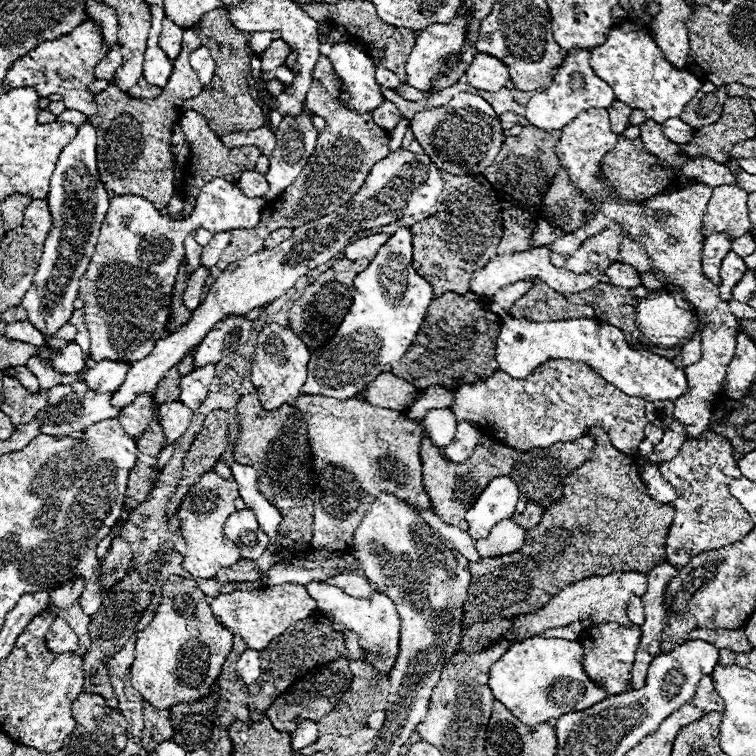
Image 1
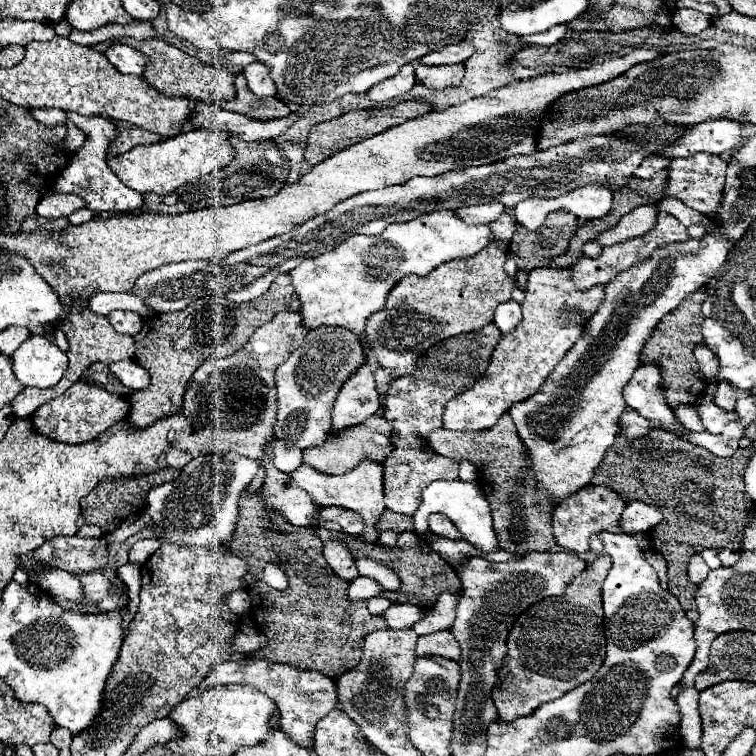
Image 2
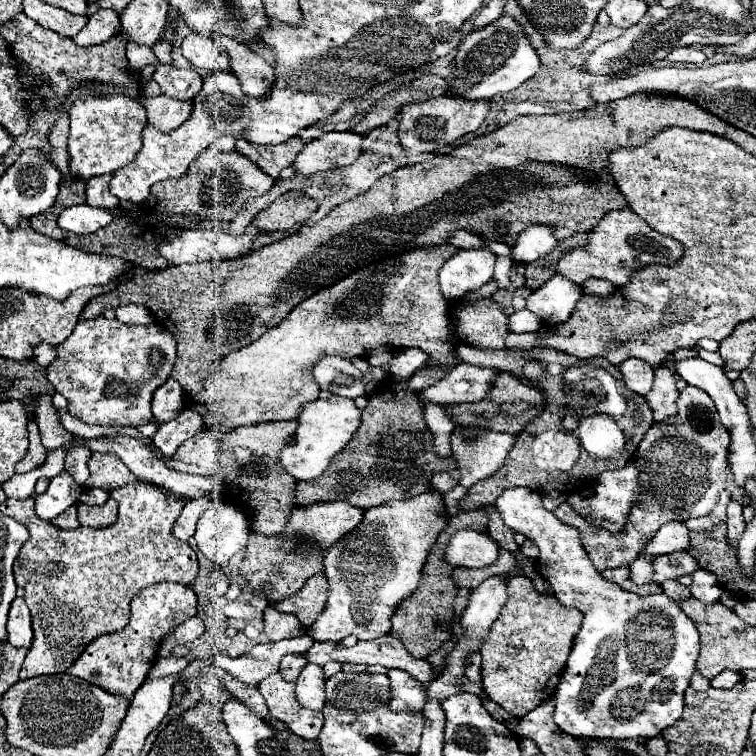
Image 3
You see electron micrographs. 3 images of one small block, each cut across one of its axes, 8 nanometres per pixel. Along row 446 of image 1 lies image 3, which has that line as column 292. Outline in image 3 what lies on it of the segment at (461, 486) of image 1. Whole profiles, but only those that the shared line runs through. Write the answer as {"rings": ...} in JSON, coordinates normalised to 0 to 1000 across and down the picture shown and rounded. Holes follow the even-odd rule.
{"rings":[[[394,556],[349,558],[349,563],[328,563],[328,566],[320,563],[302,574],[286,577],[286,587],[288,587],[286,632],[296,638],[291,661],[315,667],[323,677],[333,677],[336,704],[373,706],[384,677],[392,672],[392,659],[389,659],[392,632],[386,632],[370,616],[370,606],[368,606],[370,595],[392,574],[392,566],[394,566]]]}

